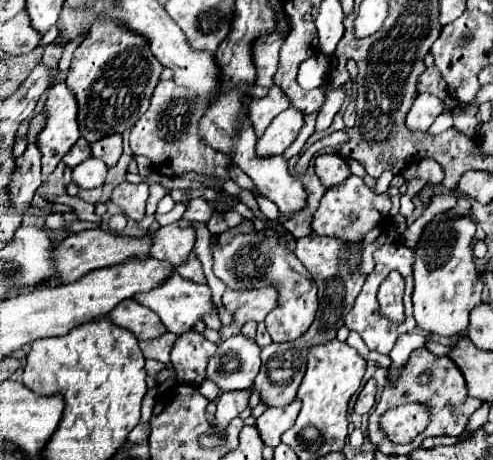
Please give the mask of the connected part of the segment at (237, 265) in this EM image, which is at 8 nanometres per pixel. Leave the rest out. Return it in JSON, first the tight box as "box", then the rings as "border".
{"box":[214,233,318,343],"border":[[[240,233],[234,235],[234,247],[214,245],[214,275],[228,289],[258,289],[272,285],[278,291],[278,305],[270,315],[266,315],[266,329],[274,343],[284,343],[302,337],[314,321],[318,311],[318,295],[314,281],[306,267],[294,257],[288,247],[284,247],[276,237],[262,233]]]}

